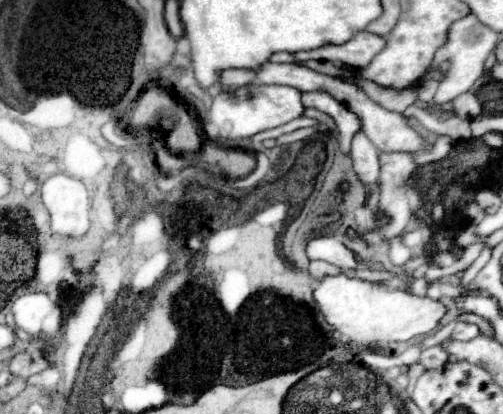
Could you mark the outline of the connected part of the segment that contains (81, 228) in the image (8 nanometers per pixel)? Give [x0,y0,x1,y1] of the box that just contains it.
[42,174,90,238]

